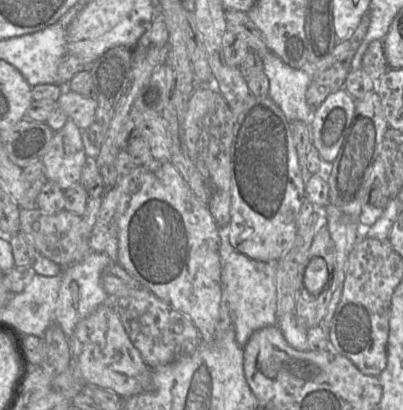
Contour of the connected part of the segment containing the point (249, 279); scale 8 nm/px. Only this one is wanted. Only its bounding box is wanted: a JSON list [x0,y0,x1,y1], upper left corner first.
[220,232,277,347]

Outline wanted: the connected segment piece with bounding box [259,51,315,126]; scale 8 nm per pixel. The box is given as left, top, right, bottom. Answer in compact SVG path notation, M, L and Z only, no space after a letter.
M268 51L259 54L263 59L263 72L269 79L269 97L283 111L289 123L302 121L310 126L313 111L306 101L306 92L311 82L311 76L303 69L295 69L284 63L277 55Z

